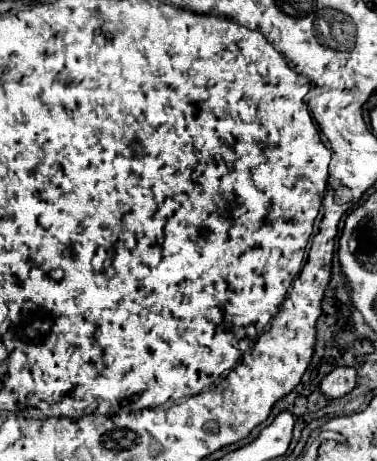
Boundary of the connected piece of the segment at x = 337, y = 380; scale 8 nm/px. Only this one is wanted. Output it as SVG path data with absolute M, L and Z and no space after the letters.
M337 367L321 381L321 393L325 397L343 397L357 385L357 371L353 367Z

